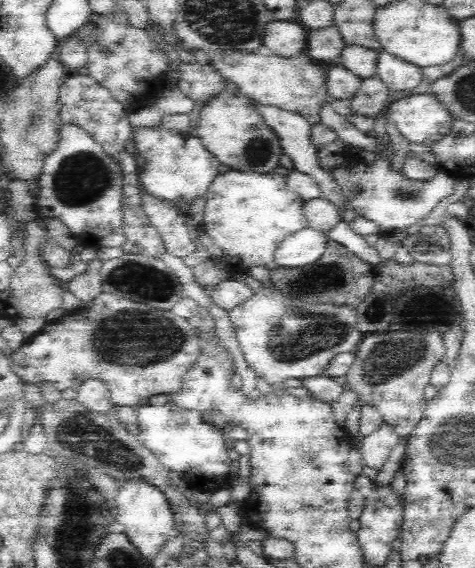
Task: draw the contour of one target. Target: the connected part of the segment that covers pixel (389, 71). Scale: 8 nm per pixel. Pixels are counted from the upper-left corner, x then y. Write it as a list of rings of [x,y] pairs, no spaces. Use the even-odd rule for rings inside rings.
[[[381,50],[375,62],[375,76],[385,83],[391,96],[397,92],[415,90],[421,82],[420,66],[405,62],[387,51]]]

